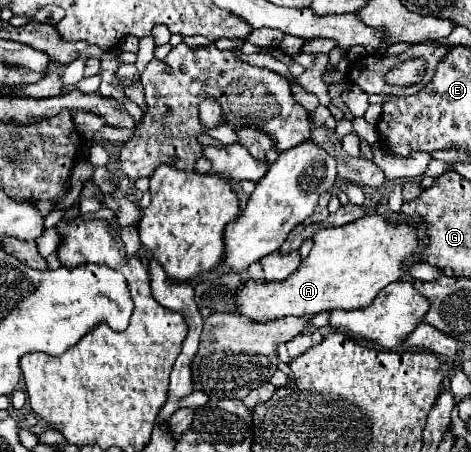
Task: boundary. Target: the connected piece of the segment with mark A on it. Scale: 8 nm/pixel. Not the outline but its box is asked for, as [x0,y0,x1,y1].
[237,212,419,322]

